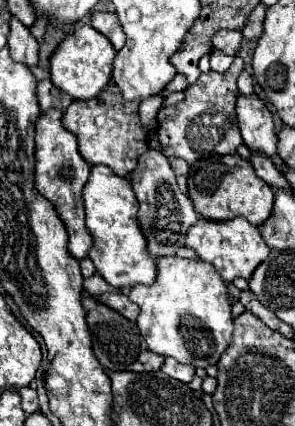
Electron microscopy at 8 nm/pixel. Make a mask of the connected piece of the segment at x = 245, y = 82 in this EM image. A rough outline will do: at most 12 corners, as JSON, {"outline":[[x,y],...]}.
{"outline":[[248,71],[238,77],[238,89],[242,95],[254,91],[254,79]]}

